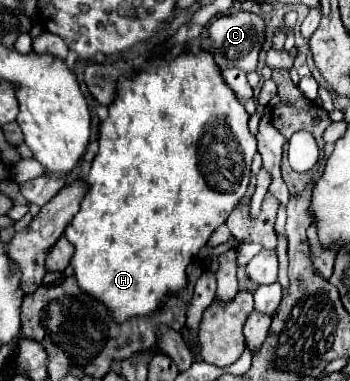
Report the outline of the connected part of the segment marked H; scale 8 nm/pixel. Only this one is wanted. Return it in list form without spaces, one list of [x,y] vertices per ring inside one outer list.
[[[200,51],[198,55],[190,55],[190,53],[178,55],[176,59],[152,57],[148,61],[146,69],[138,69],[136,77],[132,77],[132,79],[120,77],[118,95],[112,101],[112,105],[110,105],[108,119],[100,123],[100,149],[98,149],[98,155],[96,155],[96,159],[92,163],[92,169],[90,169],[88,177],[86,177],[86,181],[90,185],[90,191],[82,199],[82,205],[80,205],[80,211],[76,213],[76,217],[68,223],[68,229],[64,229],[64,237],[76,249],[74,255],[72,255],[70,265],[74,269],[78,287],[86,295],[100,301],[106,307],[106,311],[110,313],[110,317],[118,325],[122,325],[122,323],[126,323],[126,321],[130,321],[134,317],[148,317],[148,315],[160,311],[166,305],[168,295],[180,293],[180,291],[186,289],[186,285],[188,285],[186,267],[194,261],[194,257],[206,245],[206,241],[214,233],[214,229],[224,225],[226,217],[234,211],[240,197],[248,189],[252,155],[256,153],[256,139],[248,131],[248,113],[246,113],[244,105],[236,99],[232,89],[224,83],[222,75],[220,75],[220,69],[216,69],[216,63],[212,61],[212,55],[206,53],[206,51]]]

